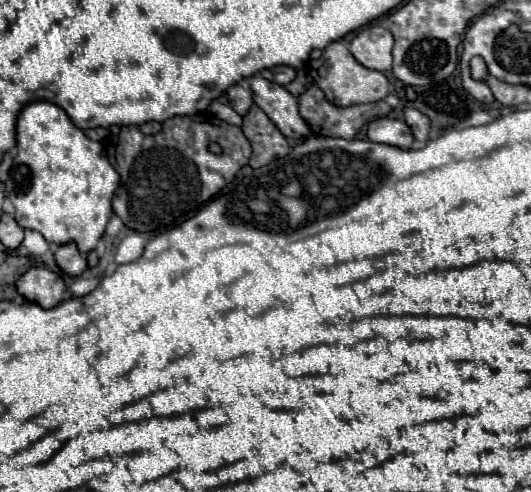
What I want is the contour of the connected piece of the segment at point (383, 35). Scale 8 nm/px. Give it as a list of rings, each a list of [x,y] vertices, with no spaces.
[[[369,25],[363,27],[351,41],[353,57],[369,69],[375,71],[389,71],[391,69],[391,49],[393,49],[393,35],[379,27]]]

